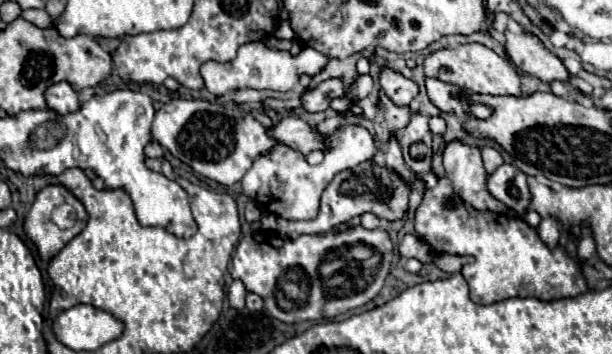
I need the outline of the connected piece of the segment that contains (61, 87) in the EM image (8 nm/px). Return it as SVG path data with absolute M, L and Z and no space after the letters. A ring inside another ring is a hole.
M68 82L52 84L50 88L46 88L44 98L46 98L48 108L58 114L68 114L68 112L74 112L76 108L80 108L78 94L72 90L72 86Z

